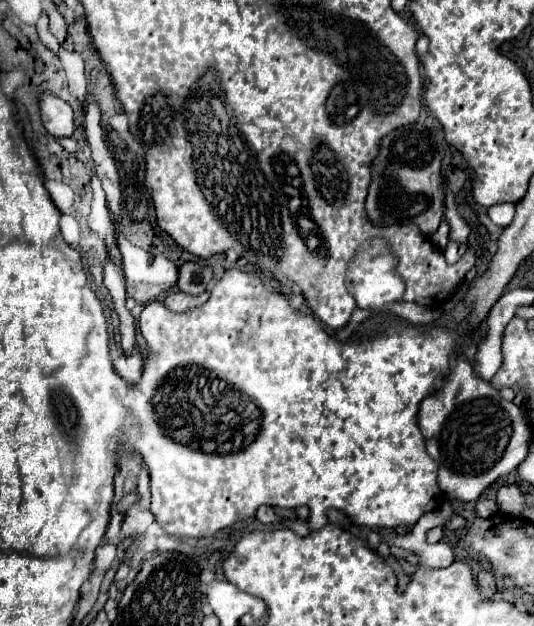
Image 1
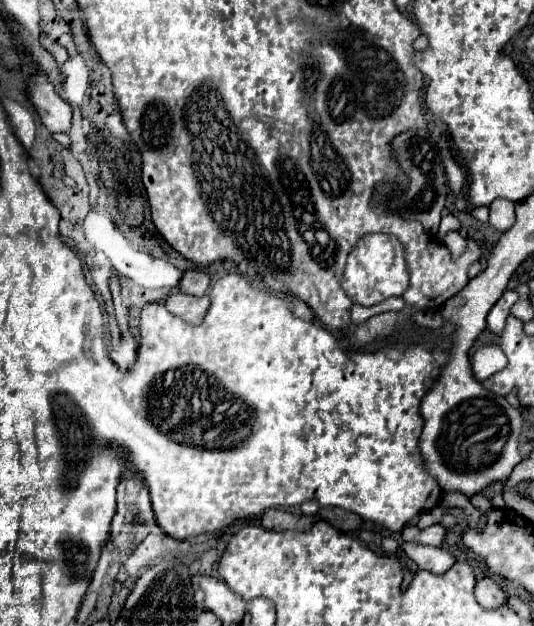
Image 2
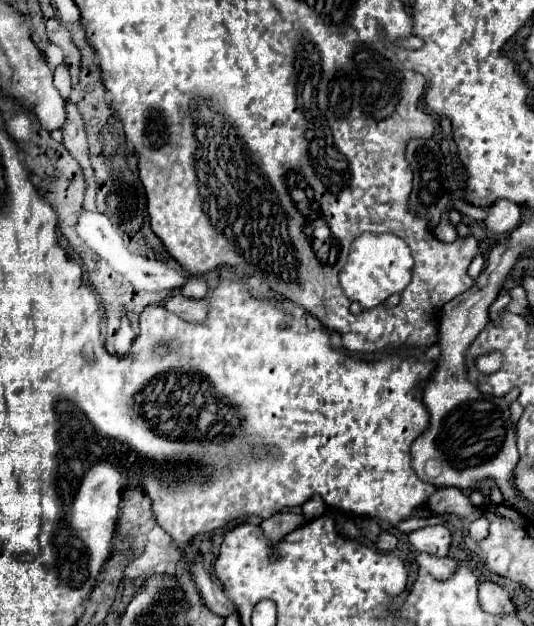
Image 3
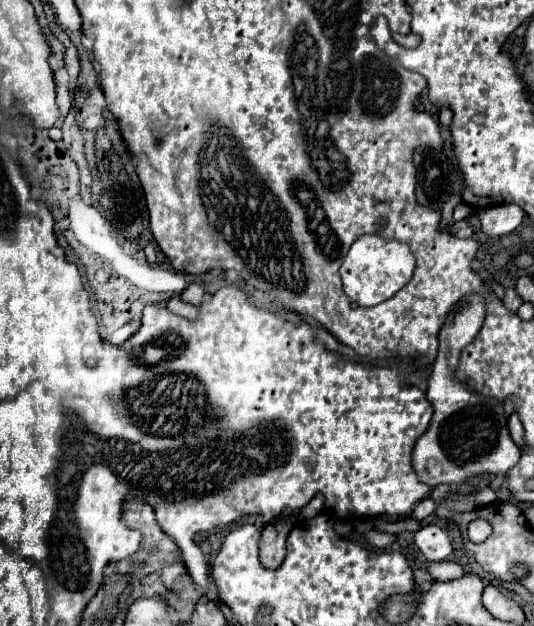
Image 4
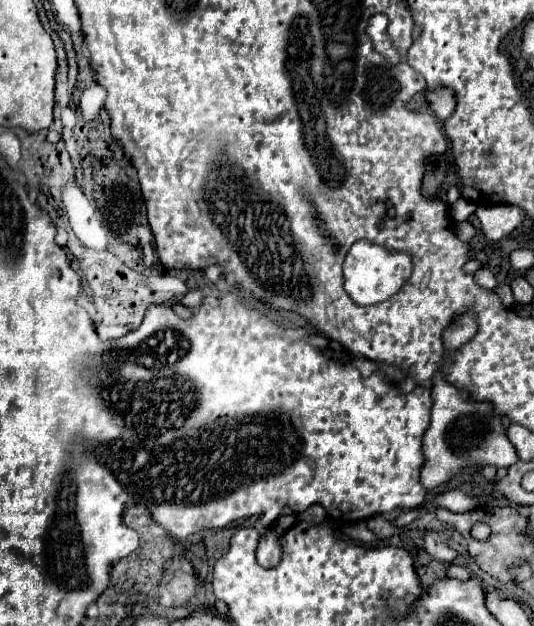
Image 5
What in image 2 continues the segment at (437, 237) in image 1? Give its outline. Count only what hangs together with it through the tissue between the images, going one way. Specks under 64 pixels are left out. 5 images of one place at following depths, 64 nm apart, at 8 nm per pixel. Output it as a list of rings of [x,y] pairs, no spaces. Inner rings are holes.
[[[446,214],[442,218],[442,224],[440,224],[440,230],[438,230],[438,238],[442,238],[448,230],[460,230],[460,220],[452,214]]]

